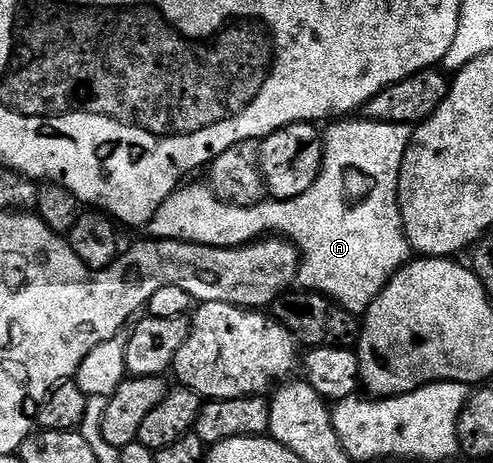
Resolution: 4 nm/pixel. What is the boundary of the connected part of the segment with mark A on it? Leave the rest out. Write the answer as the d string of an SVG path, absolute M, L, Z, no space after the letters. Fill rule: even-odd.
M344 118L339 122L332 122L323 129L324 138L324 161L322 162L322 170L318 174L318 178L314 182L314 186L310 186L310 190L306 190L306 194L298 194L298 198L290 198L289 200L277 200L275 198L265 199L263 204L255 204L247 208L246 206L238 206L237 204L227 204L225 200L220 200L211 187L207 183L188 184L176 189L170 194L170 198L166 198L166 202L162 202L162 206L154 214L154 218L146 225L146 232L149 237L158 240L185 240L191 244L205 244L206 246L214 246L215 248L243 248L246 244L251 244L261 238L267 237L269 234L275 234L277 237L290 240L295 244L296 249L300 252L300 275L298 284L301 289L309 292L318 292L322 296L341 304L348 312L363 314L368 311L369 306L376 301L378 294L386 285L392 281L392 277L409 263L410 257L413 255L412 245L409 244L406 234L404 233L404 223L402 222L402 214L400 213L400 197L398 196L398 182L400 181L400 167L404 161L404 155L408 149L408 143L412 141L413 129L406 124L383 124L382 122L374 122L363 118ZM348 172L361 172L366 179L372 180L372 185L368 188L368 193L361 198L357 204L351 204L348 201Z

